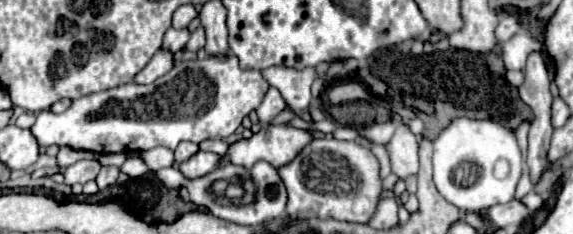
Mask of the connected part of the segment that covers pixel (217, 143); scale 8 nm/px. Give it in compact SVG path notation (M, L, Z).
M221 139L205 140L199 144L200 150L217 153L219 155L225 154L228 148L229 144Z

